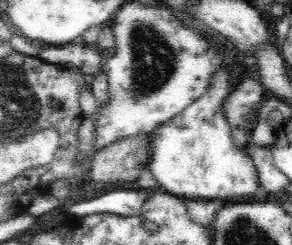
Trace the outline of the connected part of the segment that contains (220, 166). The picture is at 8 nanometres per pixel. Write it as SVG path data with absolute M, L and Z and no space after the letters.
M221 69L208 92L175 117L147 133L147 170L166 193L185 199L246 200L258 185L245 149L232 146L231 132L219 104L226 98L228 71Z

